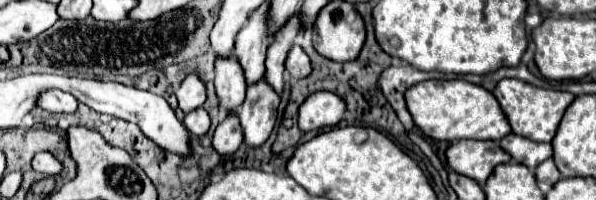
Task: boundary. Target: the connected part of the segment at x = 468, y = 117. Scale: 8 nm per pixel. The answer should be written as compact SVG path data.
M464 79L450 81L422 81L412 85L406 93L406 107L414 119L414 125L432 139L458 141L458 139L492 139L500 141L510 133L510 125L496 101L496 97Z

